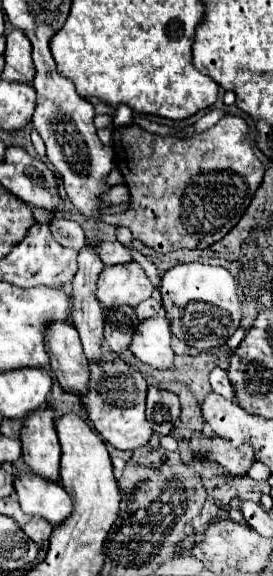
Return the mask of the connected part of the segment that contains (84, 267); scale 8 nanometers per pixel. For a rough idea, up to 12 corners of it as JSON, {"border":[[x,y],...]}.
{"border":[[82,248],[72,280],[72,322],[84,354],[102,362],[102,310],[94,296],[104,268]]}

